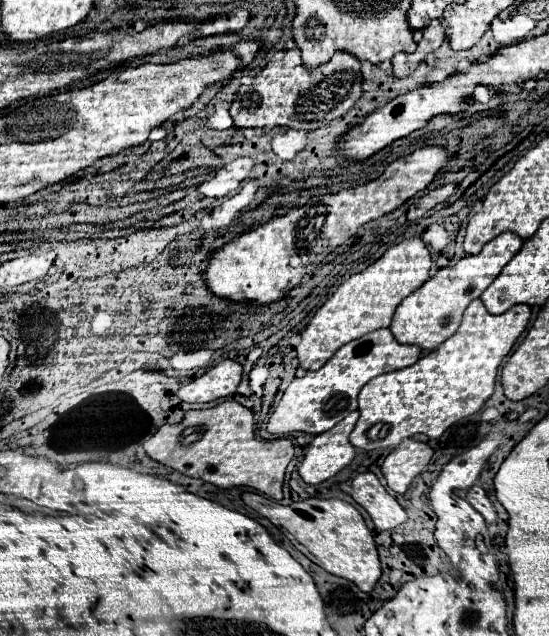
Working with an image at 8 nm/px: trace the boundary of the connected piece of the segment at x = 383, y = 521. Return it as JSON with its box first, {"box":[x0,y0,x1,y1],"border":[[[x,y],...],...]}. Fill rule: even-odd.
{"box":[350,472,408,530],"border":[[[362,472],[352,480],[350,494],[372,518],[378,530],[392,530],[408,520],[408,514],[372,472]]]}

